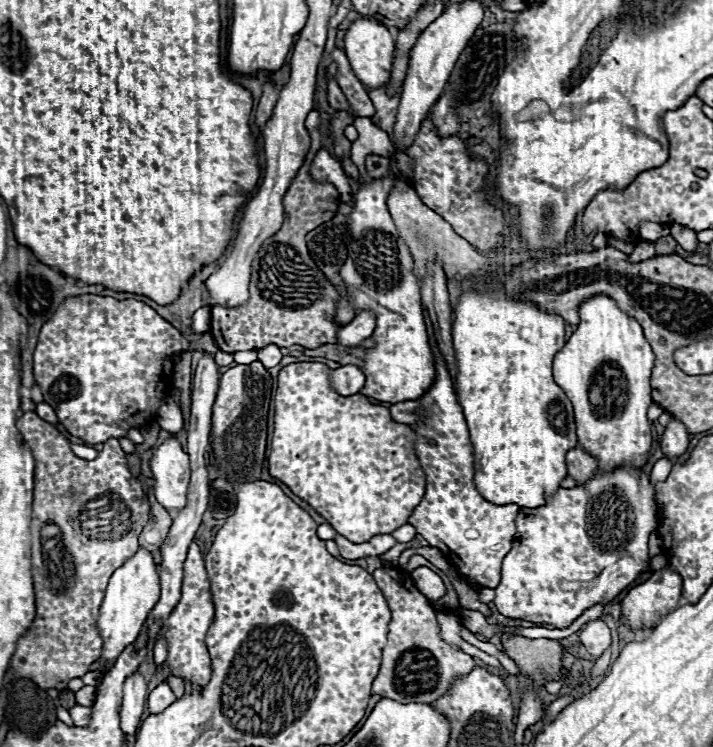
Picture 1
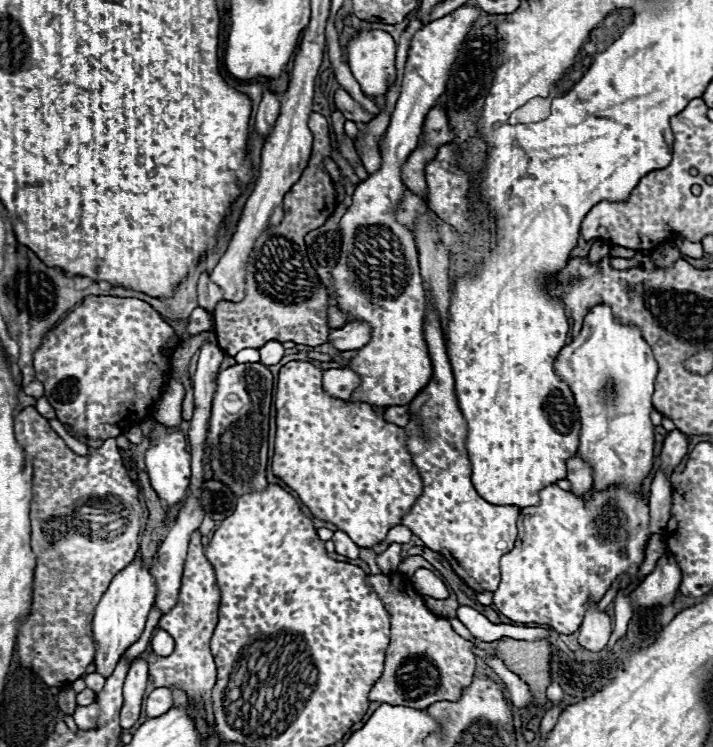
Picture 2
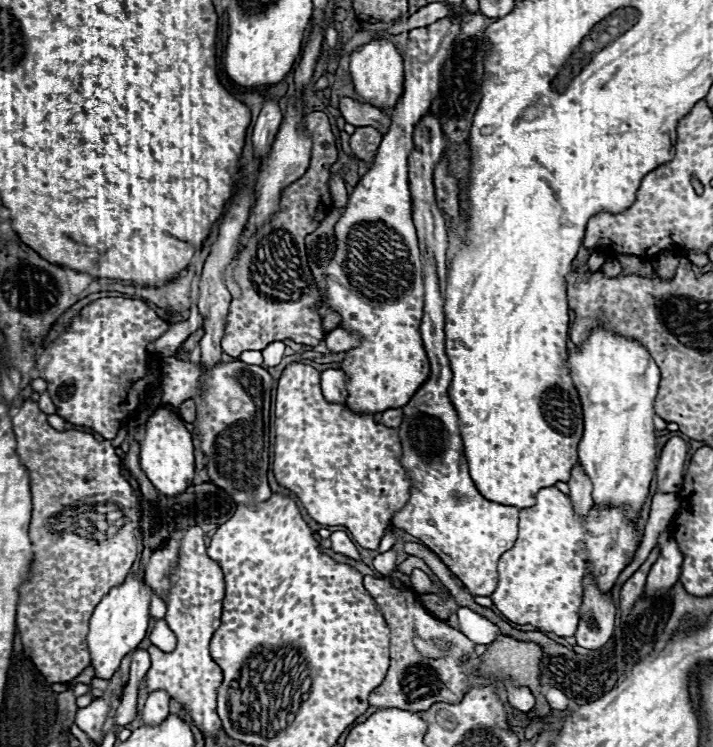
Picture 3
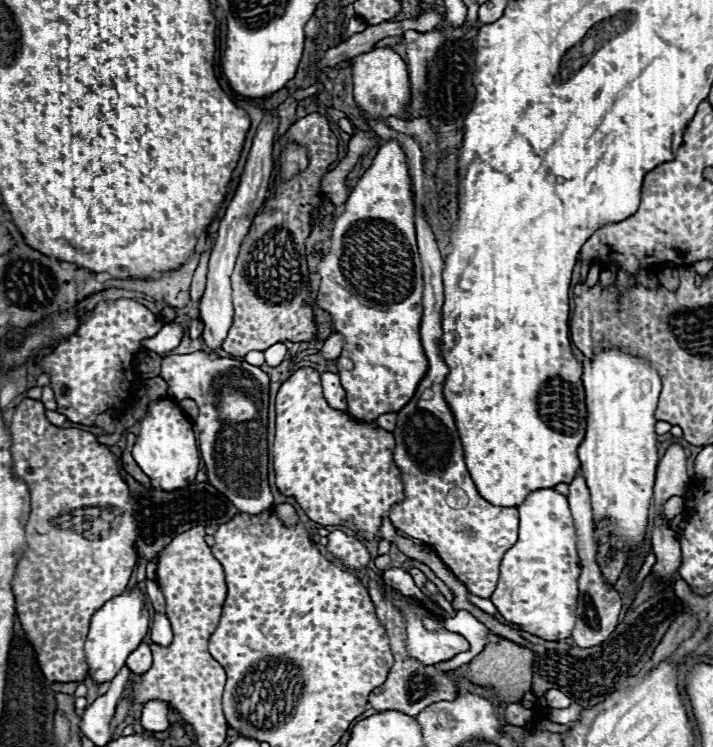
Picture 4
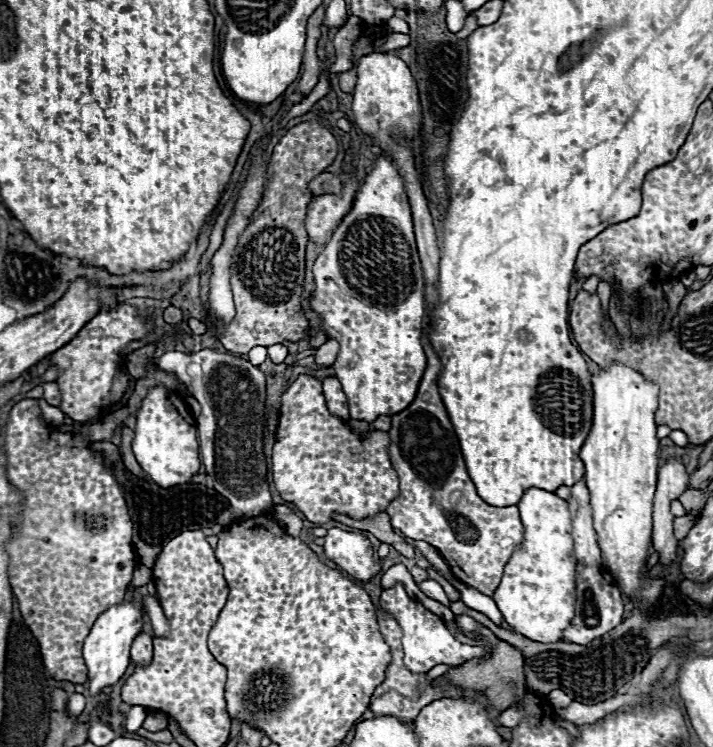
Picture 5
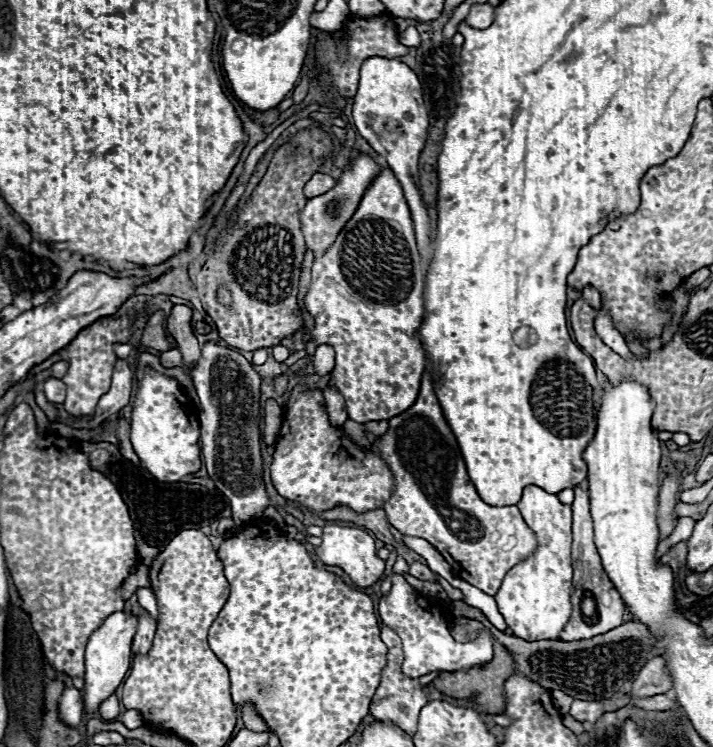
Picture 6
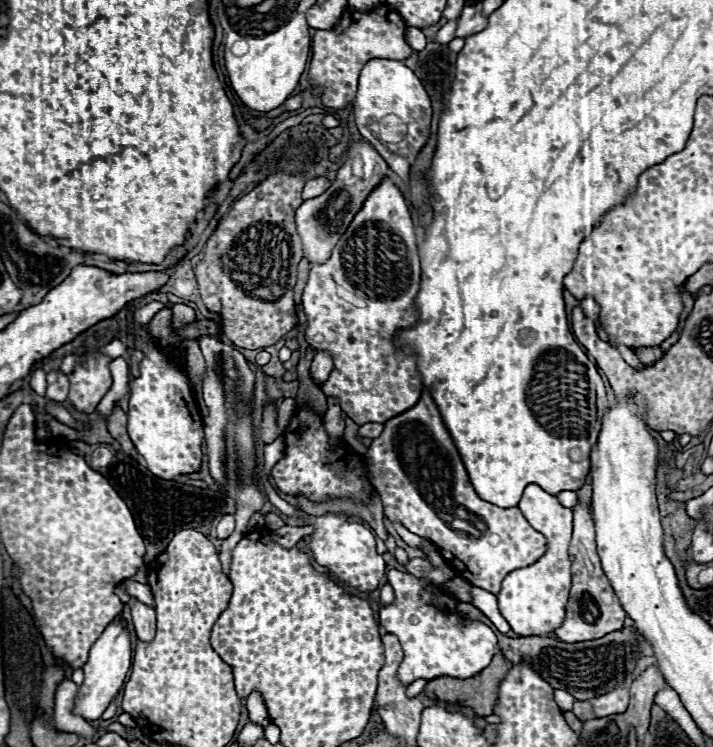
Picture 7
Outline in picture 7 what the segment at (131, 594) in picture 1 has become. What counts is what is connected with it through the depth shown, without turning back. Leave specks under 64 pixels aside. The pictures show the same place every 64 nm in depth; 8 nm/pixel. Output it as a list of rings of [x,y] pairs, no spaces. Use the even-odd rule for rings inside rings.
[[[114,618],[90,648],[88,662],[84,664],[84,682],[80,684],[76,698],[76,714],[80,714],[86,720],[100,718],[108,704],[114,700],[114,696],[120,692],[124,678],[130,670],[130,660],[132,660],[130,628],[122,626],[120,618]]]

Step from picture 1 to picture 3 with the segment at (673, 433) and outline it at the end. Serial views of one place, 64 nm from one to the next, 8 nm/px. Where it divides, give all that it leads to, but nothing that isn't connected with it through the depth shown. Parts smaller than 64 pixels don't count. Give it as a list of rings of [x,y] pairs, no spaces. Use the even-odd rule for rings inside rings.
[[[672,436],[666,446],[662,448],[658,468],[656,468],[656,482],[660,492],[678,492],[684,476],[684,460],[688,448],[680,436]]]

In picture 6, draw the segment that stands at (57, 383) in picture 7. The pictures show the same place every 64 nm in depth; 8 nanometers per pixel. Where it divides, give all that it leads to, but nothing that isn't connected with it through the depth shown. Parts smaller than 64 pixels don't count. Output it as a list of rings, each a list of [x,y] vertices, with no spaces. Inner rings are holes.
[[[48,378],[44,382],[44,394],[46,394],[48,402],[62,404],[64,402],[64,382],[58,378]]]

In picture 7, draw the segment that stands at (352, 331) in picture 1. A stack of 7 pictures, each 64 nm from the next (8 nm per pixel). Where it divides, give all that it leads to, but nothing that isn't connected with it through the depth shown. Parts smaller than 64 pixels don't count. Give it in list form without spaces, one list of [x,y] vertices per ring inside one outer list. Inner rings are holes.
[[[322,350],[322,352],[316,352],[316,356],[314,356],[314,360],[312,360],[310,376],[312,376],[314,380],[318,380],[318,382],[324,382],[324,380],[330,376],[332,368],[334,368],[332,356],[330,356],[328,352],[324,352],[324,350]]]

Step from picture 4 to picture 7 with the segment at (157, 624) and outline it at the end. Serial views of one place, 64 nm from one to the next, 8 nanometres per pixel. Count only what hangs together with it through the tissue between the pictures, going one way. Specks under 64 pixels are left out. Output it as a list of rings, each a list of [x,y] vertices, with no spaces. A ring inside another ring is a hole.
[[[128,582],[128,584],[126,584],[126,588],[128,588],[130,596],[134,596],[134,598],[136,598],[136,600],[140,600],[142,604],[146,604],[146,606],[154,608],[154,598],[152,598],[150,586],[146,586],[146,584],[138,584],[138,582]]]

